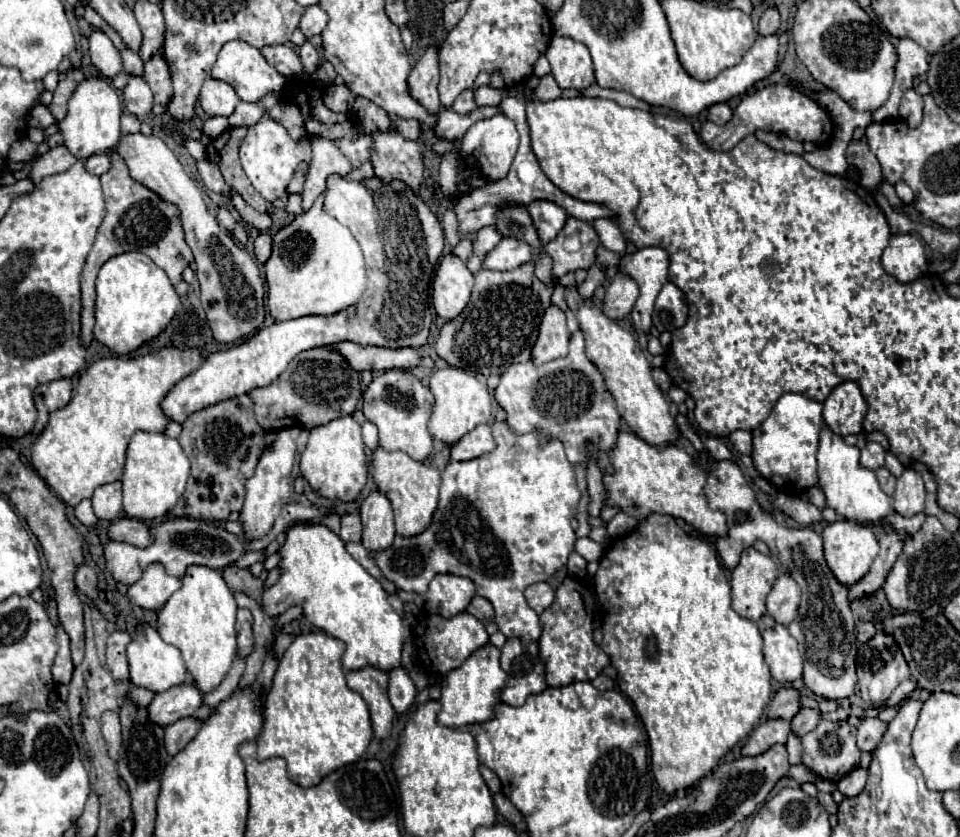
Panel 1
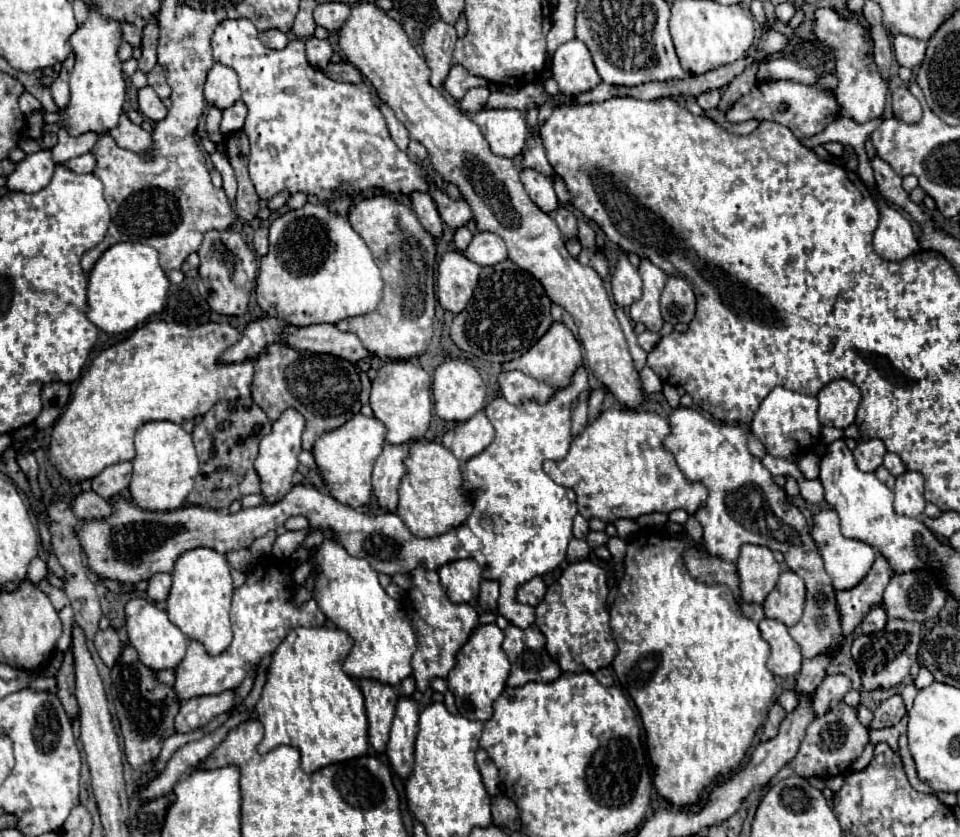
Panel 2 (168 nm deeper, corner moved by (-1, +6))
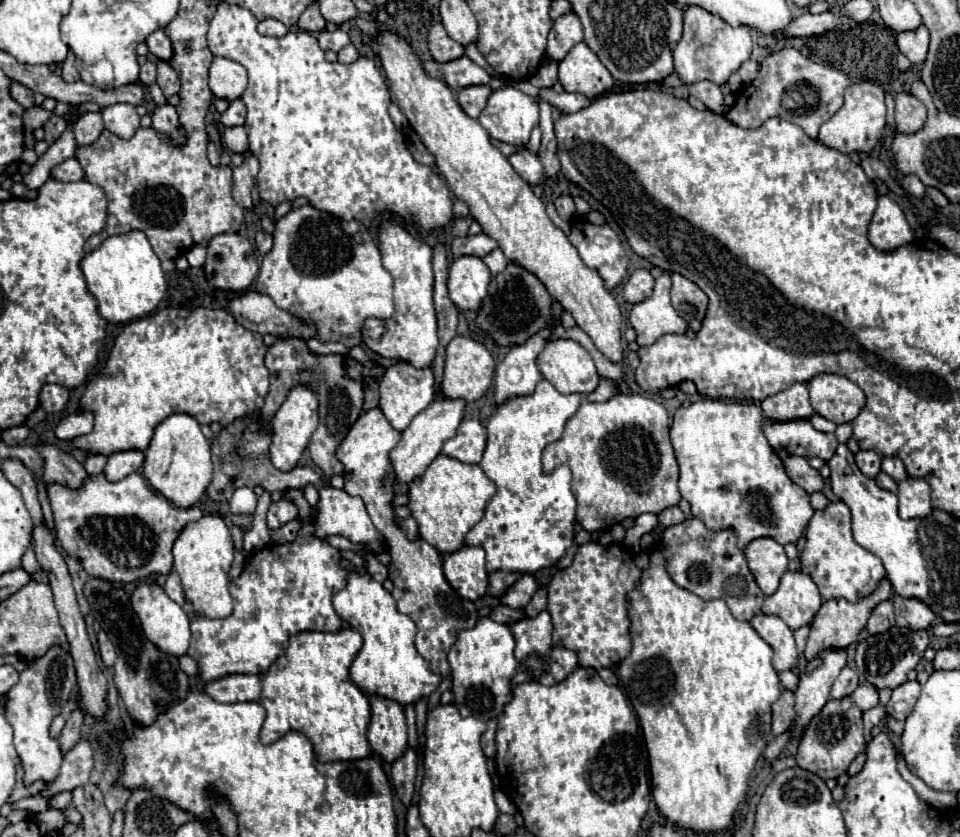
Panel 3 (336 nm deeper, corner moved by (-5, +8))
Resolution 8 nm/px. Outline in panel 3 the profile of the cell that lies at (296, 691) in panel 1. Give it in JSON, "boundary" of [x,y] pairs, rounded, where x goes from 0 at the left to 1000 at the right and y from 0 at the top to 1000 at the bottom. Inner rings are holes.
{"boundary":[[[358,749],[352,756],[317,754],[302,763],[298,780],[288,787],[279,804],[273,809],[273,833],[271,840],[277,847],[277,861],[271,873],[271,885],[275,890],[290,885],[300,873],[315,873],[327,890],[333,909],[367,909],[385,902],[385,888],[381,883],[381,871],[385,864],[385,840],[383,833],[365,814],[363,799],[377,773],[377,761],[373,754]]]}

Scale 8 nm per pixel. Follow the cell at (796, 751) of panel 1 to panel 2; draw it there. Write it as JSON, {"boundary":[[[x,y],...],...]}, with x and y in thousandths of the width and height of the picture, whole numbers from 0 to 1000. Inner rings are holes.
{"boundary":[[[815,826],[813,833],[810,833],[810,840],[813,840],[821,852],[825,852],[825,849],[831,845],[831,833],[829,833],[827,826]]]}

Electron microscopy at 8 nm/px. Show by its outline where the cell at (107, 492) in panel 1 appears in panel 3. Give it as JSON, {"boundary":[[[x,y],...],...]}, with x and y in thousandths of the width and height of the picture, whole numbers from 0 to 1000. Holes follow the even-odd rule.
{"boundary":[[[135,536],[135,539],[123,539],[123,541],[117,541],[113,546],[113,553],[108,558],[108,565],[110,565],[110,572],[113,575],[125,575],[129,570],[133,570],[135,565],[144,563],[150,553],[150,541],[148,539],[142,539],[142,536]]]}

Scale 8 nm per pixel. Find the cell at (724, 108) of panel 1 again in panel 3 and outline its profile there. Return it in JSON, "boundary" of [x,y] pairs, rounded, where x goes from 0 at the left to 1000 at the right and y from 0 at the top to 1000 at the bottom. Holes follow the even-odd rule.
{"boundary":[[[727,97],[727,99],[719,99],[717,102],[719,114],[723,114],[725,118],[729,118],[740,133],[744,135],[756,135],[760,128],[754,121],[754,114],[750,109],[750,104],[742,97]]]}

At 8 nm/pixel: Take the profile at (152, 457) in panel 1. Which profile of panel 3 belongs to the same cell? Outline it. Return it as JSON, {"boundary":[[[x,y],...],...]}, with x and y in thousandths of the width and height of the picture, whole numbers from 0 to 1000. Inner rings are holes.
{"boundary":[[[181,493],[171,501],[163,510],[156,534],[150,539],[150,544],[150,570],[183,606],[200,606],[221,575],[219,527],[213,522],[208,505],[196,493]]]}

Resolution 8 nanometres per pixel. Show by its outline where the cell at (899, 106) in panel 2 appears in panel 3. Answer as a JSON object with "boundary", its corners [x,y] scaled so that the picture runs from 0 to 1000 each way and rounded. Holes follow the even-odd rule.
{"boundary":[[[948,111],[933,114],[933,157],[952,159],[958,157],[965,147],[965,128]]]}

